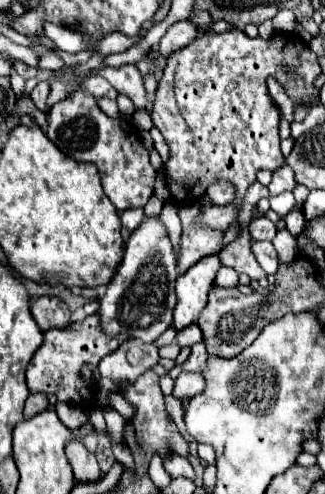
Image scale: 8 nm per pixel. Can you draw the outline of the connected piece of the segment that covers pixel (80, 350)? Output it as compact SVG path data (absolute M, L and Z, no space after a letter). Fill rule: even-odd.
M92 314L82 322L72 322L66 328L54 328L44 332L44 344L38 348L26 370L30 392L46 392L46 394L54 394L60 402L68 402L76 406L84 406L84 404L92 406L94 392L90 392L86 380L80 376L80 370L84 364L98 366L98 362L106 354L112 354L124 340L128 340L126 334L110 338L102 330L98 314Z

